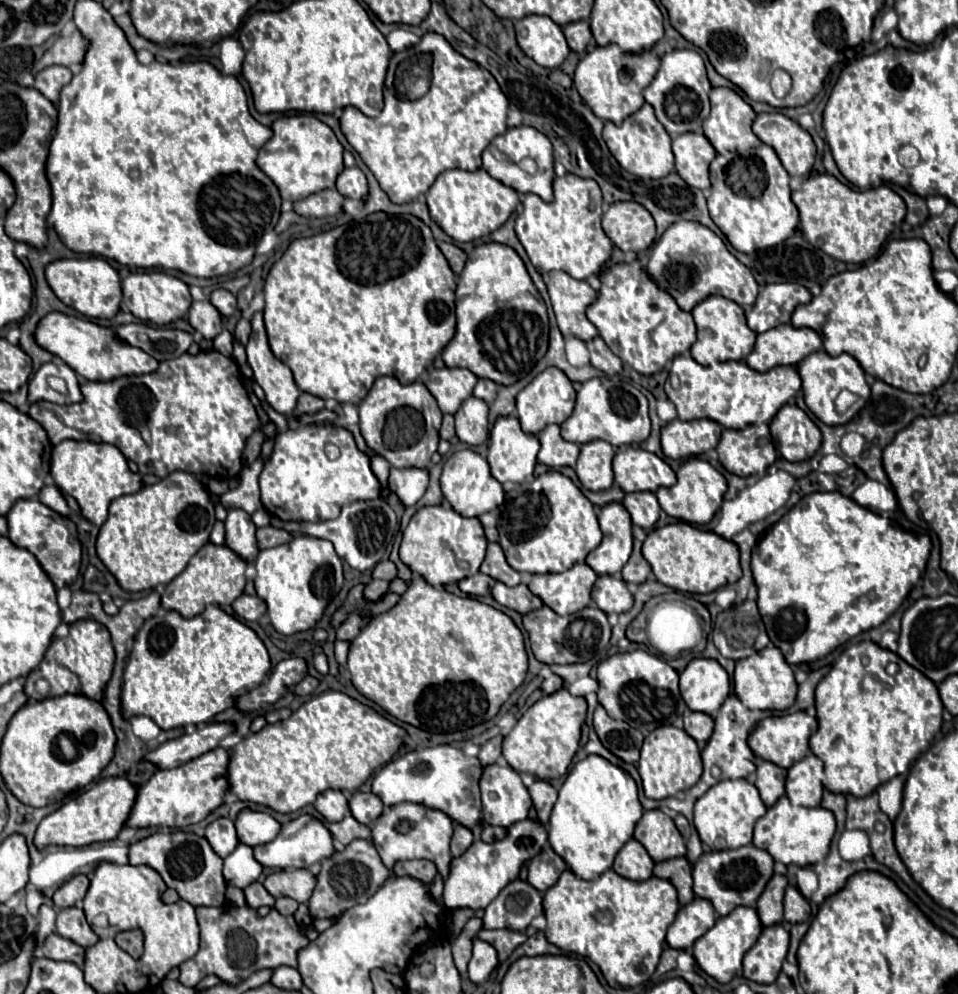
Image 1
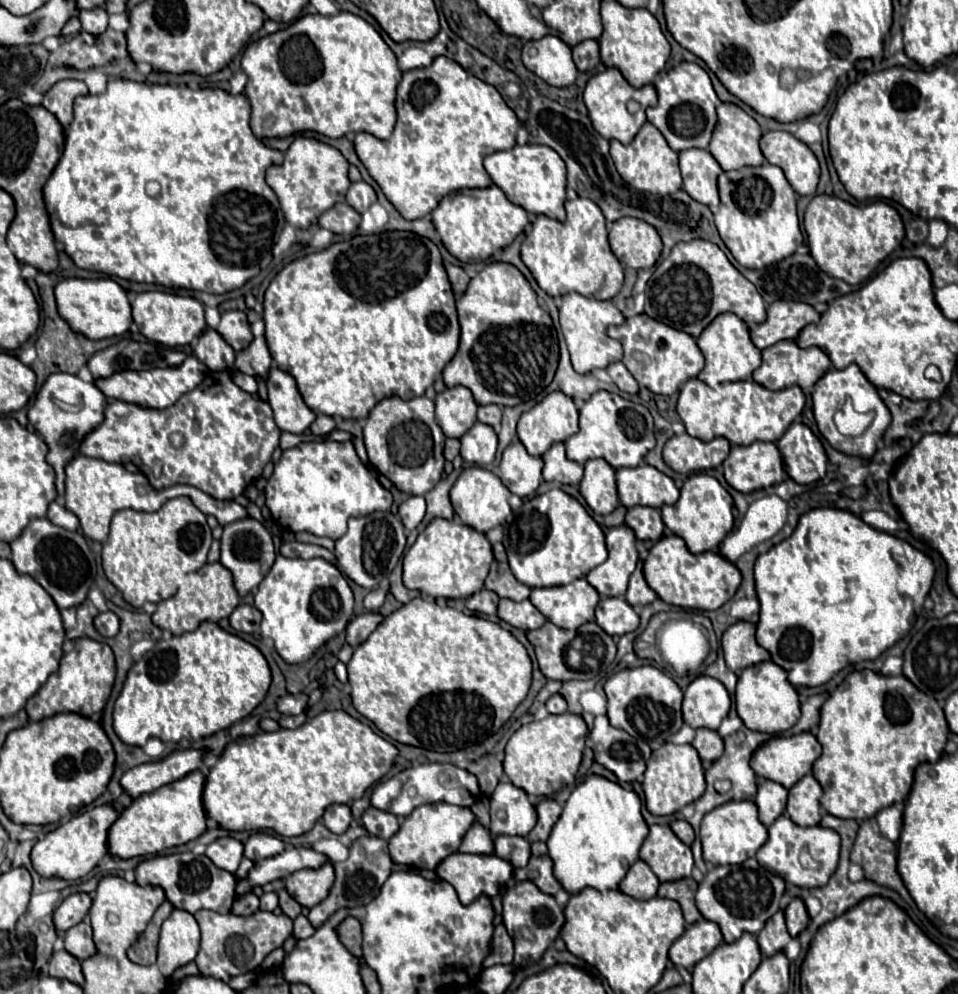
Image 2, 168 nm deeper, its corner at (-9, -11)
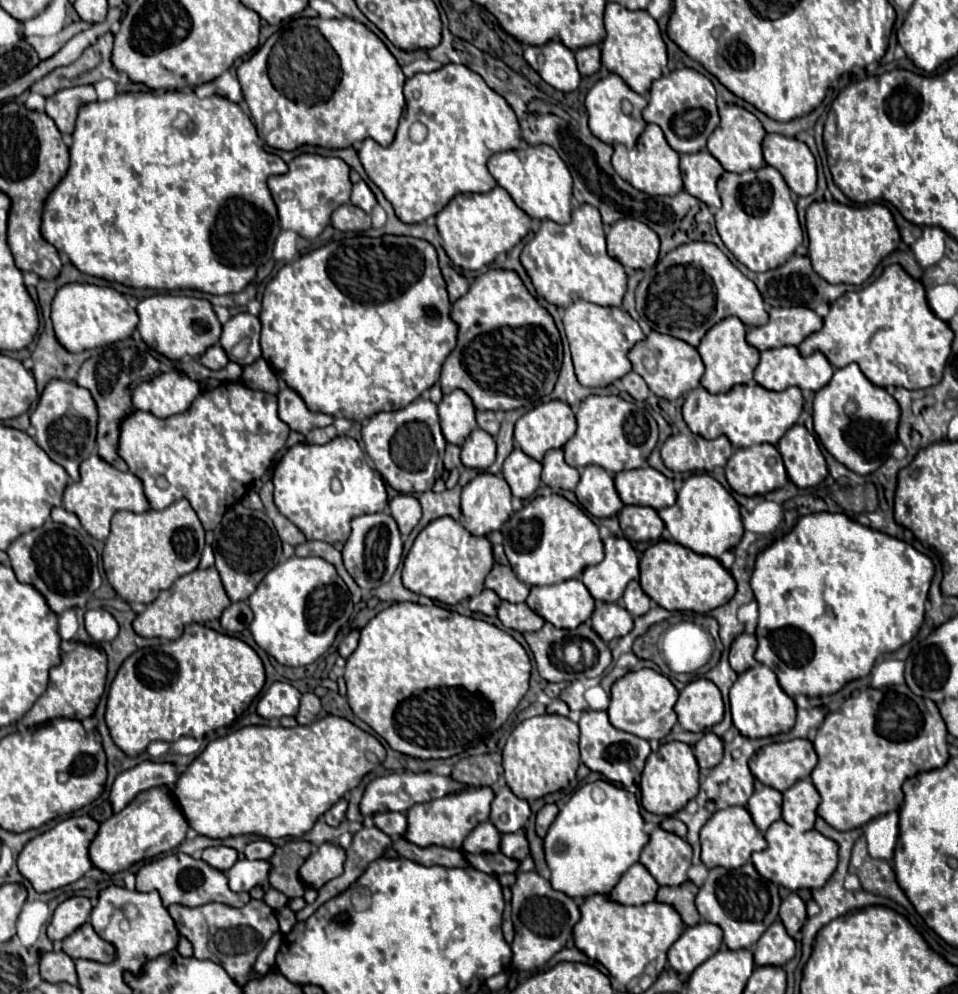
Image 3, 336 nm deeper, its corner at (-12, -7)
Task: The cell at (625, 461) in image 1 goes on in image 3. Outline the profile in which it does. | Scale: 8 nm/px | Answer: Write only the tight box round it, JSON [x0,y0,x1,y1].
[615,467,677,509]

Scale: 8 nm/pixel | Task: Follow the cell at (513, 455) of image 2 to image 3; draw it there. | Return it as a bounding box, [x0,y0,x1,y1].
[503,447,541,499]

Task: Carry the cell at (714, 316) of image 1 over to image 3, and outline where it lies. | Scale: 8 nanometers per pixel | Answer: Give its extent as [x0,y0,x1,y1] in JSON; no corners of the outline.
[699,317,759,393]

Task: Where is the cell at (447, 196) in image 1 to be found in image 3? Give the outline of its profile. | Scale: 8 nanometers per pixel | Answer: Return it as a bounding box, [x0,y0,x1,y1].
[437,187,531,271]

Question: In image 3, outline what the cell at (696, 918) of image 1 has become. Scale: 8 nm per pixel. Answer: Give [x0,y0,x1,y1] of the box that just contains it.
[669,921,721,973]

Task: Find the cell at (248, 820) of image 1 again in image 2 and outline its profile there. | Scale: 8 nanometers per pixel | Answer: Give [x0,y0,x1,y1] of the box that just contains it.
[244,833,284,861]

